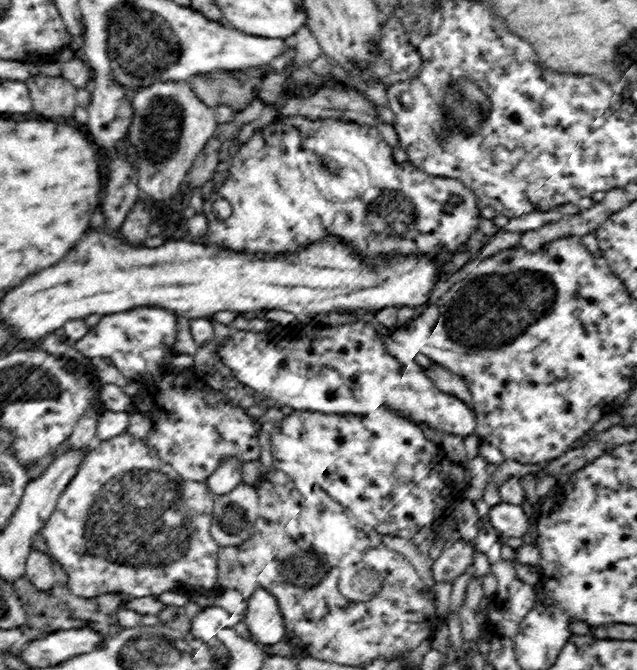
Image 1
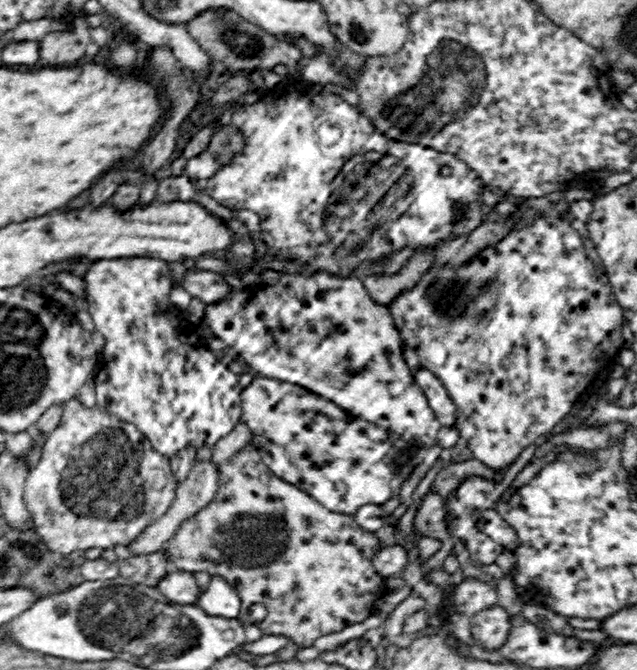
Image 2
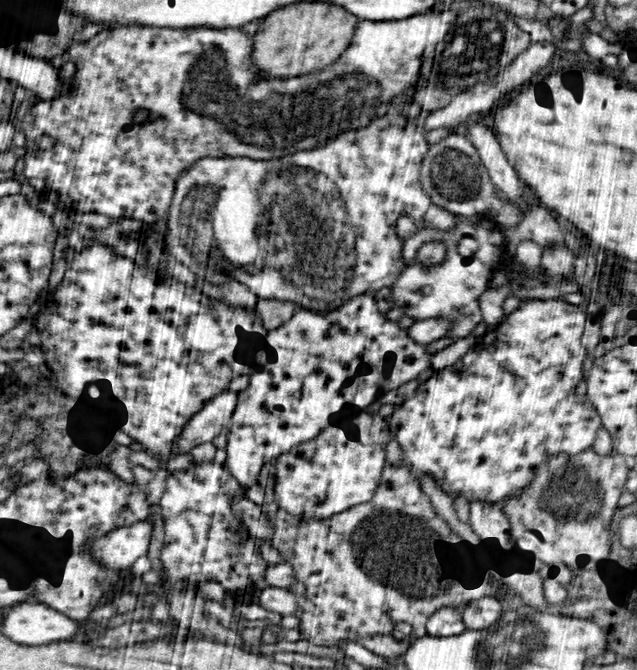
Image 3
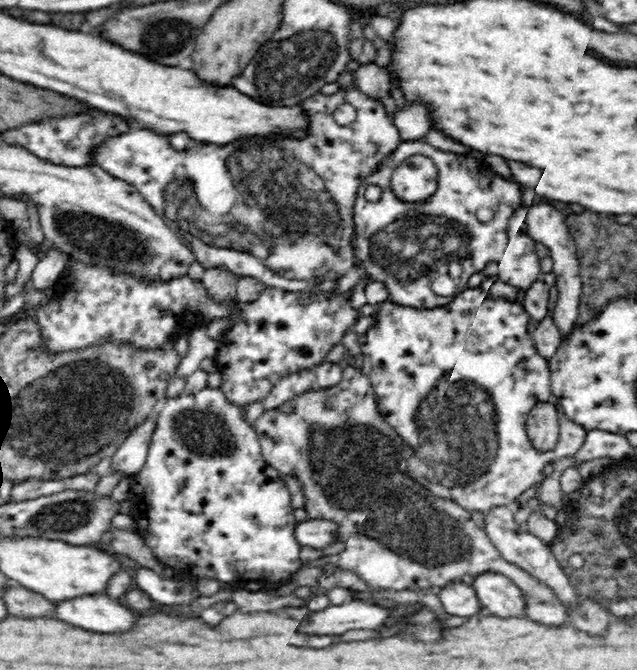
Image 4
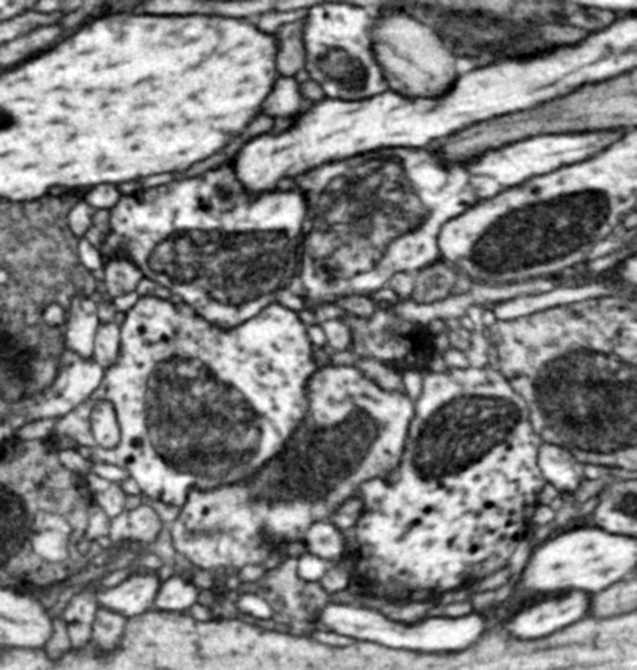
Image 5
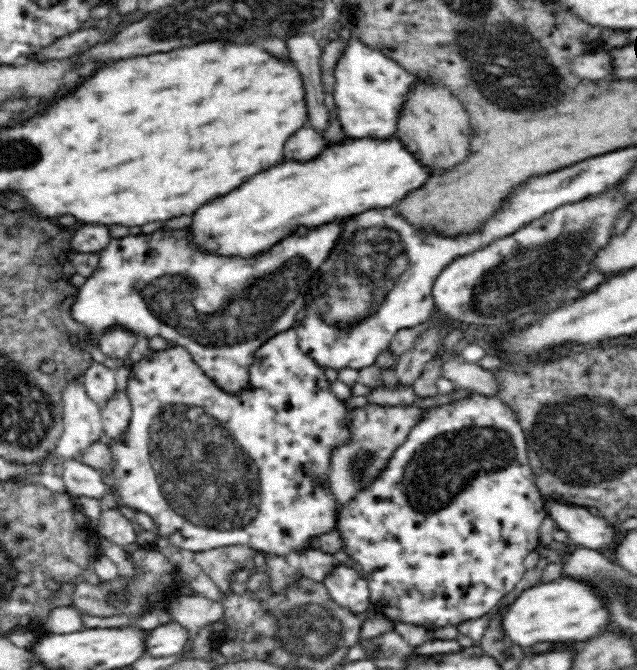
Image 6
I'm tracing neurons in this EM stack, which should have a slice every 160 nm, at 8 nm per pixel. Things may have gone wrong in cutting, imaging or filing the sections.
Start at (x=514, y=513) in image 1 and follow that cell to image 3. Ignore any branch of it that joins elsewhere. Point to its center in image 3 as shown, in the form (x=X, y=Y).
(x=114, y=551)

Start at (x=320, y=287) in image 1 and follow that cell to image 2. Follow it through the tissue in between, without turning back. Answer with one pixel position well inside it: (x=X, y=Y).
(x=182, y=230)

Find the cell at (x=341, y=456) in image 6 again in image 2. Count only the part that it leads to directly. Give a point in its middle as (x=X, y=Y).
(x=314, y=570)

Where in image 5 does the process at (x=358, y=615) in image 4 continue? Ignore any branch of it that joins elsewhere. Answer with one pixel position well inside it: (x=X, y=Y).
(x=438, y=634)

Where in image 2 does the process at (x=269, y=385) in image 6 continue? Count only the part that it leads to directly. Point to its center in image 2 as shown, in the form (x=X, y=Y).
(x=175, y=396)

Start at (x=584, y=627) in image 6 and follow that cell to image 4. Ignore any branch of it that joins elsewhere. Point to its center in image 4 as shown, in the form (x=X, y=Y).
(x=59, y=571)

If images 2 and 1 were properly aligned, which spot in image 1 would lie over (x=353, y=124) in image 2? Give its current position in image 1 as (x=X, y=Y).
(x=360, y=155)

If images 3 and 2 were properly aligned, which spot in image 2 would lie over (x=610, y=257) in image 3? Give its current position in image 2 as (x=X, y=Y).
(x=67, y=211)

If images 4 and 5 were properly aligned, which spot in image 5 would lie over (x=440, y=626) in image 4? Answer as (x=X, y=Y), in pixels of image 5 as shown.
(x=208, y=621)

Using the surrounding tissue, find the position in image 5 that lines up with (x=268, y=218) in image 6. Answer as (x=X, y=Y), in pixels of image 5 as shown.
(x=260, y=179)

